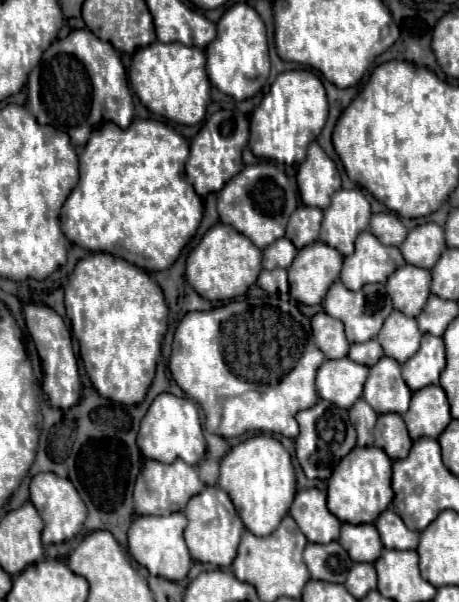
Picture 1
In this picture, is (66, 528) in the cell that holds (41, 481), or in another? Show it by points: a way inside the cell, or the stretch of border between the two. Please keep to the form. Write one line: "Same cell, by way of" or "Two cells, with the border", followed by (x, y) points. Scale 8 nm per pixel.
Same cell, by way of (75, 519)

